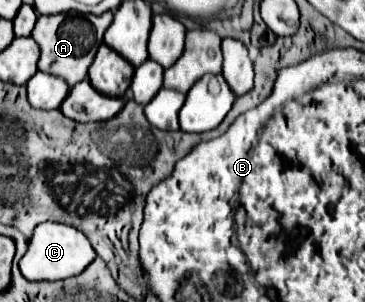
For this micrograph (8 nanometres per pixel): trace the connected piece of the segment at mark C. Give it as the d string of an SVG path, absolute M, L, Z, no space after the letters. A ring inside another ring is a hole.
M44 222L36 226L28 244L28 252L20 260L20 270L28 280L36 280L36 282L64 280L64 278L80 274L94 258L96 258L96 252L82 232L62 222Z

